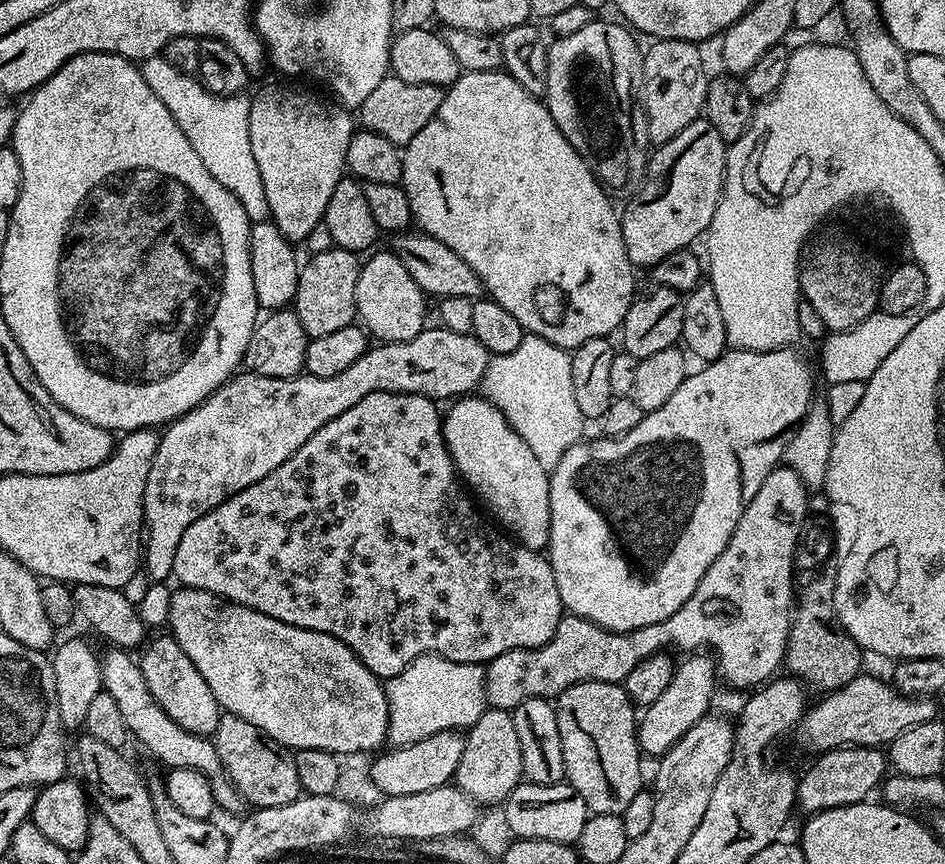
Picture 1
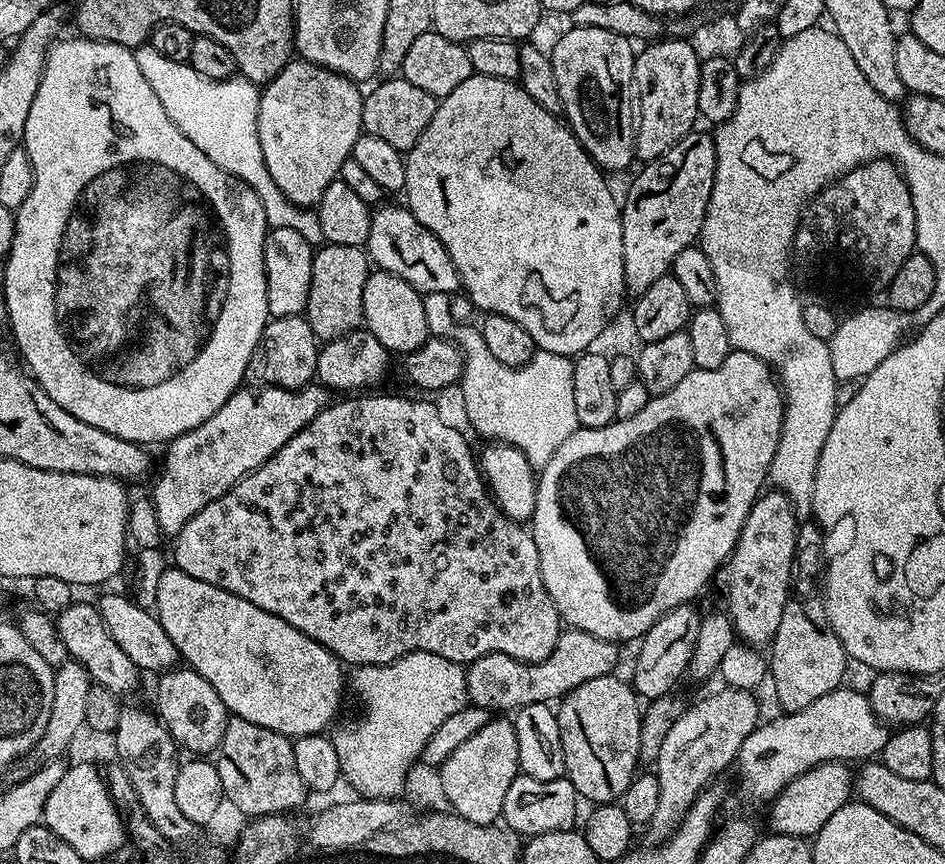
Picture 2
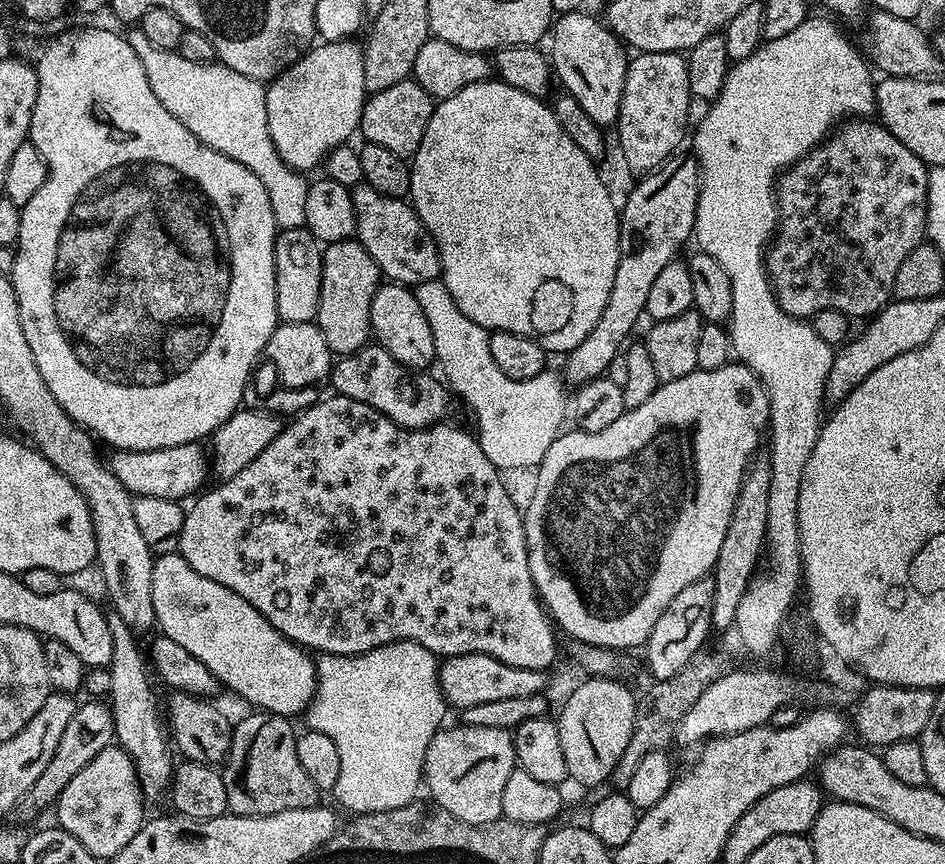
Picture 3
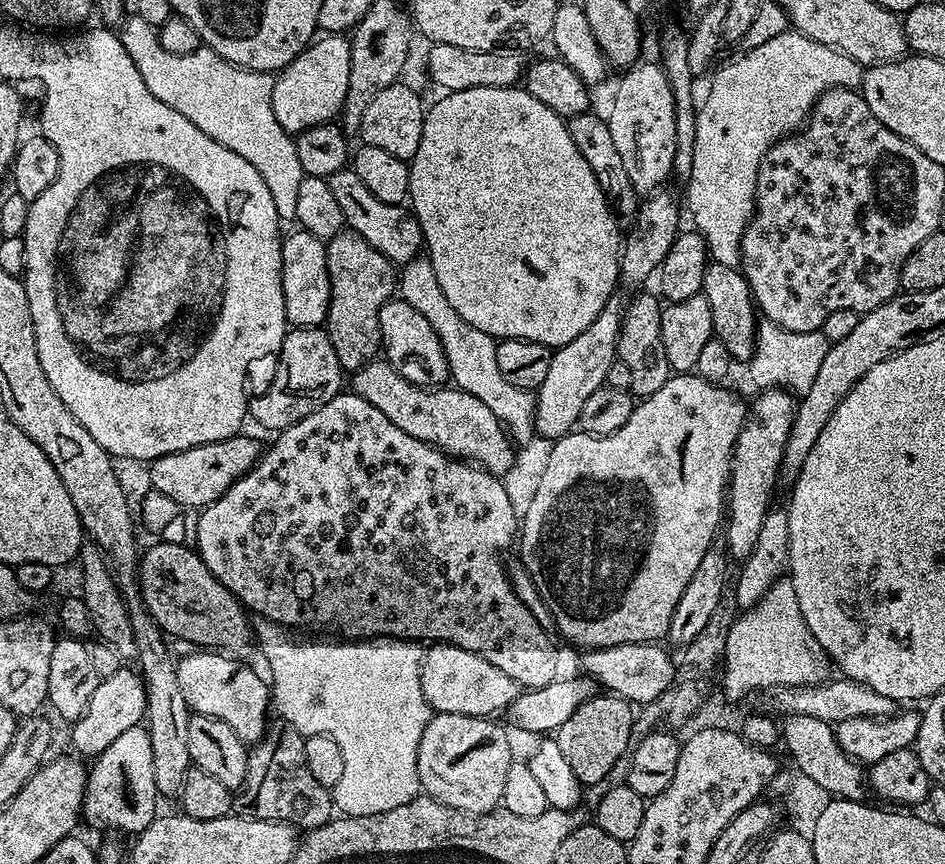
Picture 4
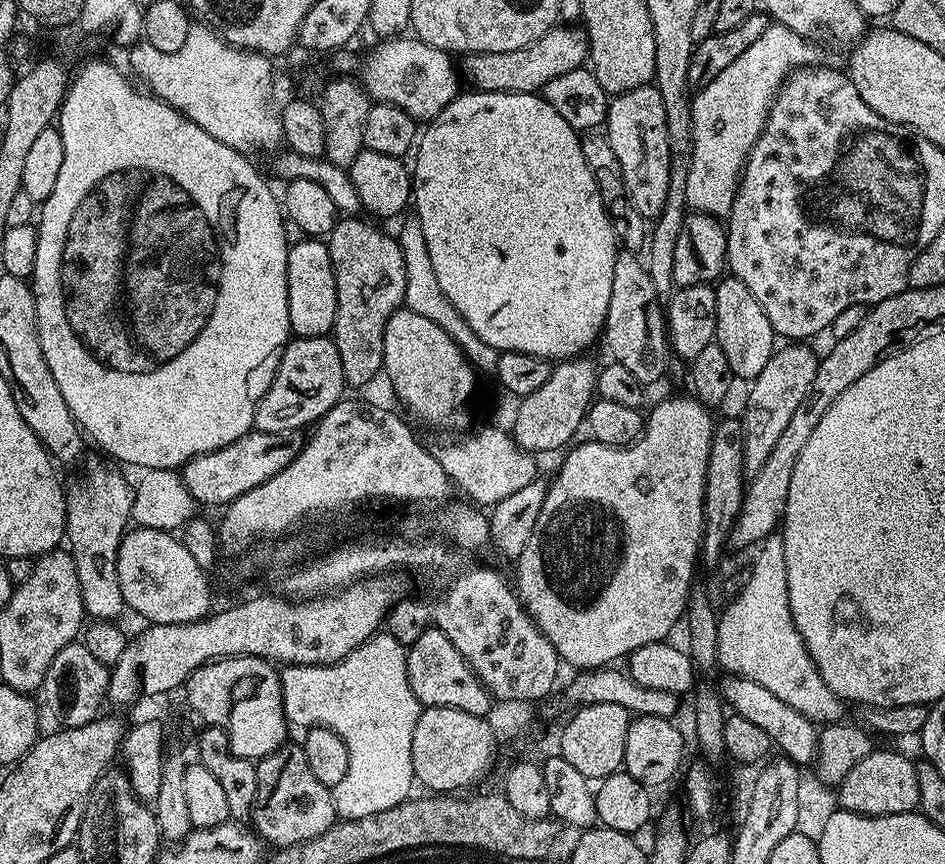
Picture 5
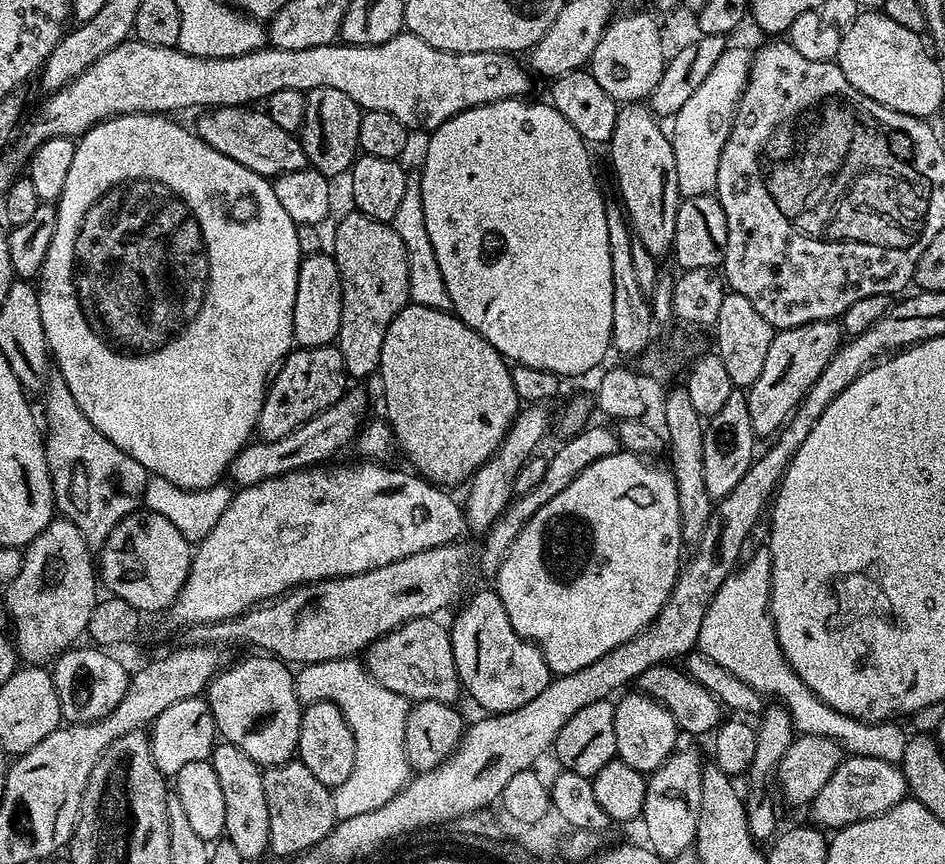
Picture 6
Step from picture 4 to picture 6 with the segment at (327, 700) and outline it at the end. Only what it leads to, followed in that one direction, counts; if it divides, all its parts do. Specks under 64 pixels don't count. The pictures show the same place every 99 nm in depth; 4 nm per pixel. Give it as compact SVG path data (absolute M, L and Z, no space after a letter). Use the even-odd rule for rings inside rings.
M359 659L327 660L303 665L295 673L296 696L301 705L329 700L346 718L354 734L354 770L342 786L332 793L334 810L340 820L354 818L354 814L370 814L378 806L386 806L394 794L404 789L410 779L410 769L404 739L410 701L394 690L386 690L368 672Z

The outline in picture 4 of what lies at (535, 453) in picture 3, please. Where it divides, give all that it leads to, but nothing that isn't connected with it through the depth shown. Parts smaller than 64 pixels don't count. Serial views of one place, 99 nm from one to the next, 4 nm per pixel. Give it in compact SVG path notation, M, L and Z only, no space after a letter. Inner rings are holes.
M427 255L415 256L409 264L399 269L398 296L410 306L414 306L414 310L418 310L418 314L422 314L426 322L430 322L434 334L438 334L438 342L442 342L442 350L446 354L451 383L466 394L474 394L474 398L486 402L486 406L494 410L513 441L533 439L535 395L510 386L510 382L502 378L502 370L498 370L496 357L497 341L490 334L469 326L466 318L462 318L462 314L458 314L454 306L450 306L446 294L442 294L442 285L439 284L438 277L434 274L434 266Z

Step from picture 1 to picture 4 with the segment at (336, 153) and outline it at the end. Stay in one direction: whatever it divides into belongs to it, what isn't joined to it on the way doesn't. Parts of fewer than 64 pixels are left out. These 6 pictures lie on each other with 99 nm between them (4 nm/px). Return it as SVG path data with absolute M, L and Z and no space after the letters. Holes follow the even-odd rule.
M324 34L313 39L303 52L298 53L291 62L281 68L272 82L272 105L278 126L282 126L289 134L299 134L306 128L316 128L320 124L335 121L344 111L346 92L350 86L351 57L352 42L347 35Z

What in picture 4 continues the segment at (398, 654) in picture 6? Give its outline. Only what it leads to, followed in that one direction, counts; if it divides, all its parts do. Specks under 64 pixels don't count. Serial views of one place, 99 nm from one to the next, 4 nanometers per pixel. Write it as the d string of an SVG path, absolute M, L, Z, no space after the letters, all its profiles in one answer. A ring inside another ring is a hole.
M432 642L423 649L420 662L422 694L433 713L466 714L467 716L495 717L495 712L507 713L510 702L518 698L522 691L519 684L508 674L498 670L491 662L486 662L470 650L462 650L456 644Z

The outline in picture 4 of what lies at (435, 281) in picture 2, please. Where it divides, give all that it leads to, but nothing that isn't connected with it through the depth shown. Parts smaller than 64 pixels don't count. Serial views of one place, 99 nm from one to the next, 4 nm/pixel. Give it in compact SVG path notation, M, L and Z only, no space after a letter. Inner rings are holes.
M348 166L327 177L327 182L330 191L334 193L334 199L338 201L338 207L342 210L345 225L362 238L366 238L366 242L370 242L370 246L374 246L374 250L391 260L393 265L409 264L415 256L421 255L424 235L416 217L407 207L374 198L374 194L366 190L362 178L358 178L358 174Z

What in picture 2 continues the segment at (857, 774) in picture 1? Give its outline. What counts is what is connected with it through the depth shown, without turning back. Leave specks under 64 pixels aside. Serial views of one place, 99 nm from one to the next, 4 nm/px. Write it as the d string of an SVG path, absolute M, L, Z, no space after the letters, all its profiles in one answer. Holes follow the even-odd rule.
M831 760L825 764L806 770L794 782L790 782L771 801L768 824L778 836L798 836L814 838L830 822L831 816L854 796L854 772L847 763ZM849 768L849 769L848 769Z

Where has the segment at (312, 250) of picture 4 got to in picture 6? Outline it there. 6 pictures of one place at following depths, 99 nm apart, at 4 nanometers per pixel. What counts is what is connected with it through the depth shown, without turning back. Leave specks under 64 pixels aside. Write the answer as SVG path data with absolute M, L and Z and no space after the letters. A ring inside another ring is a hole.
M327 251L305 255L298 270L298 294L294 298L293 341L302 348L327 348L333 343L342 322L342 286L336 260Z

